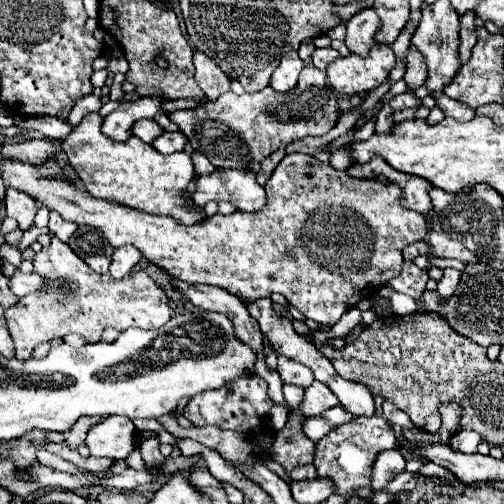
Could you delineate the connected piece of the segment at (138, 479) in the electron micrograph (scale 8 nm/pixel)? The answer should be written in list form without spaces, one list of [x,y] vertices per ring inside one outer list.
[[[128,467],[124,473],[108,477],[108,479],[100,479],[94,485],[102,485],[102,487],[108,487],[108,489],[120,489],[122,491],[122,489],[140,487],[140,485],[150,483],[150,481],[152,481],[152,477],[148,477],[144,471],[134,471],[132,467]]]

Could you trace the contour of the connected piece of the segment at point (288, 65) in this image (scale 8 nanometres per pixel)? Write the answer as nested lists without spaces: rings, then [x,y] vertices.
[[[290,51],[290,53],[280,61],[278,69],[272,73],[270,87],[276,89],[276,91],[280,91],[280,93],[286,93],[286,91],[294,89],[302,67],[304,67],[304,61],[298,57],[298,51]]]

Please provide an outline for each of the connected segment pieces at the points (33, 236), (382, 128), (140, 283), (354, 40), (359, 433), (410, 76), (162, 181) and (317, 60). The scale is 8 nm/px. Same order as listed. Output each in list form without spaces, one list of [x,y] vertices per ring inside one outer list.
[[[30,227],[28,231],[24,231],[24,235],[22,235],[22,239],[20,239],[20,243],[16,245],[20,251],[24,251],[26,247],[30,247],[36,239],[38,239],[38,235],[42,235],[42,233],[48,233],[48,229],[38,229],[38,227]]]
[[[386,99],[386,103],[382,105],[380,113],[378,113],[378,119],[376,119],[376,133],[388,133],[392,129],[394,121],[392,121],[392,107]]]
[[[52,237],[52,243],[36,253],[34,271],[50,283],[46,283],[40,293],[22,297],[4,313],[14,339],[16,359],[30,359],[36,345],[56,337],[62,339],[68,333],[80,333],[88,343],[98,343],[106,327],[118,331],[126,331],[128,327],[160,329],[172,317],[166,293],[156,287],[146,271],[122,279],[114,279],[110,273],[92,273],[92,269],[88,269],[88,265],[84,265],[84,261],[80,261],[80,257],[76,257],[76,253],[58,237]]]
[[[362,9],[346,23],[346,29],[348,35],[344,43],[350,53],[366,57],[370,47],[374,45],[374,33],[380,29],[380,17],[374,9]]]
[[[372,415],[372,417],[356,417],[348,425],[340,425],[332,429],[324,439],[316,445],[316,473],[320,479],[332,479],[334,481],[334,493],[350,499],[358,487],[366,487],[372,483],[372,465],[380,451],[392,449],[396,445],[394,431],[388,435],[388,423],[386,419]]]
[[[408,53],[406,59],[406,73],[404,73],[404,81],[410,89],[418,89],[420,85],[424,85],[424,61],[420,61],[420,53]]]
[[[88,113],[82,123],[74,127],[72,133],[62,141],[62,149],[66,151],[70,165],[92,197],[116,201],[150,215],[168,215],[182,225],[194,225],[206,217],[202,209],[188,211],[184,207],[184,191],[194,177],[194,165],[188,153],[180,151],[162,155],[136,136],[124,142],[114,141],[100,131],[102,121],[102,115]]]
[[[332,47],[316,49],[316,51],[312,53],[312,63],[314,63],[314,67],[316,67],[316,69],[326,71],[326,67],[328,67],[334,59],[338,59],[338,57],[340,57],[340,55],[338,55],[338,51],[334,51]]]

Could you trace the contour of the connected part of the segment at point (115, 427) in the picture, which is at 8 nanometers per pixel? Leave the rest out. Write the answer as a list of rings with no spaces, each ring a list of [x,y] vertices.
[[[106,417],[102,423],[90,427],[86,447],[92,457],[126,459],[126,455],[138,447],[136,429],[128,417]]]

